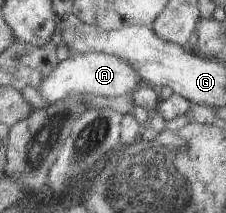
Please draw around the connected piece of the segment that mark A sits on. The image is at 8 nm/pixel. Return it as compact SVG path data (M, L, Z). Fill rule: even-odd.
M106 53L79 54L62 61L54 73L38 87L40 97L50 104L58 104L74 95L94 95L103 97L131 97L144 81L140 73L124 59Z

